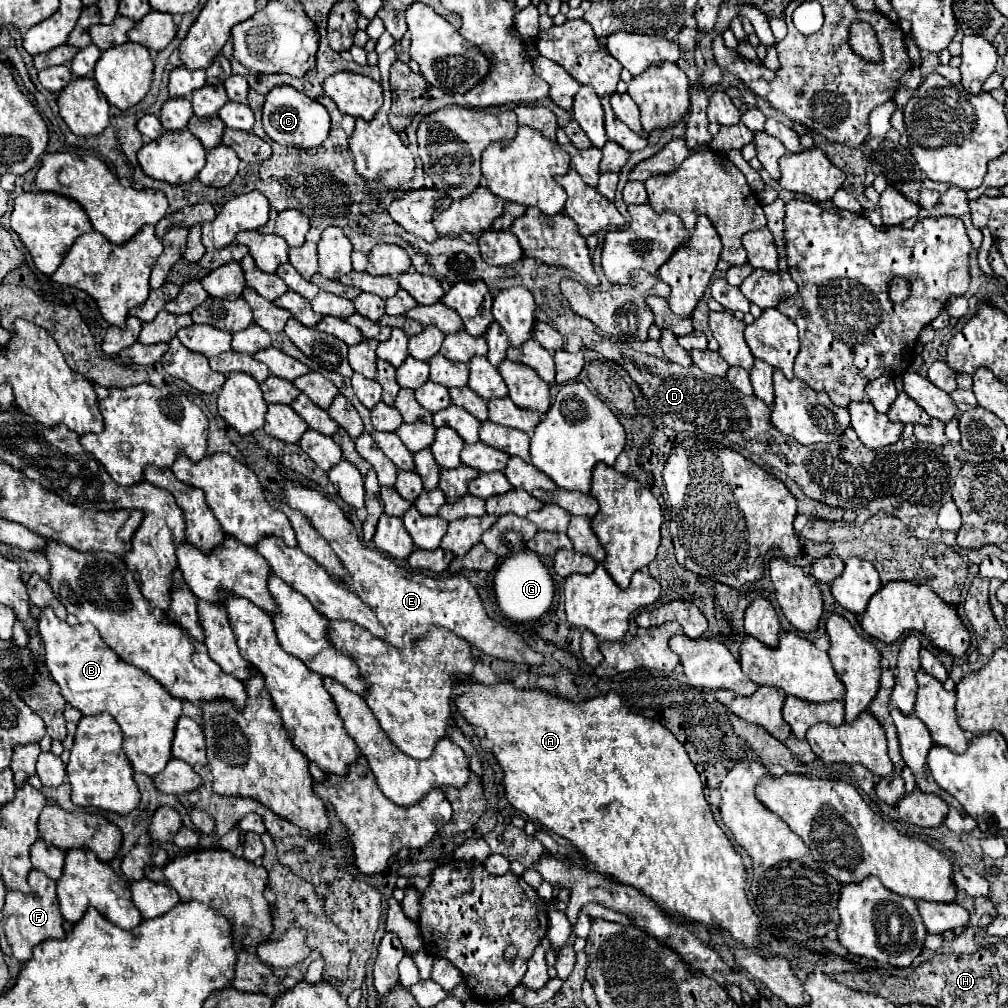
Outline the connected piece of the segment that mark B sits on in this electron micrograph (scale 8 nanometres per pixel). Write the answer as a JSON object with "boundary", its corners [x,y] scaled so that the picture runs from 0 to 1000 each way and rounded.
{"boundary":[[[46,602],[40,608],[38,622],[46,642],[46,662],[58,678],[62,691],[81,705],[81,709],[105,705],[115,713],[123,727],[123,745],[135,767],[153,771],[163,763],[171,749],[190,761],[204,759],[202,723],[181,708],[181,695],[171,691],[141,664],[121,656],[101,636],[93,620],[85,618],[69,622],[65,616],[60,616],[50,602]]]}

